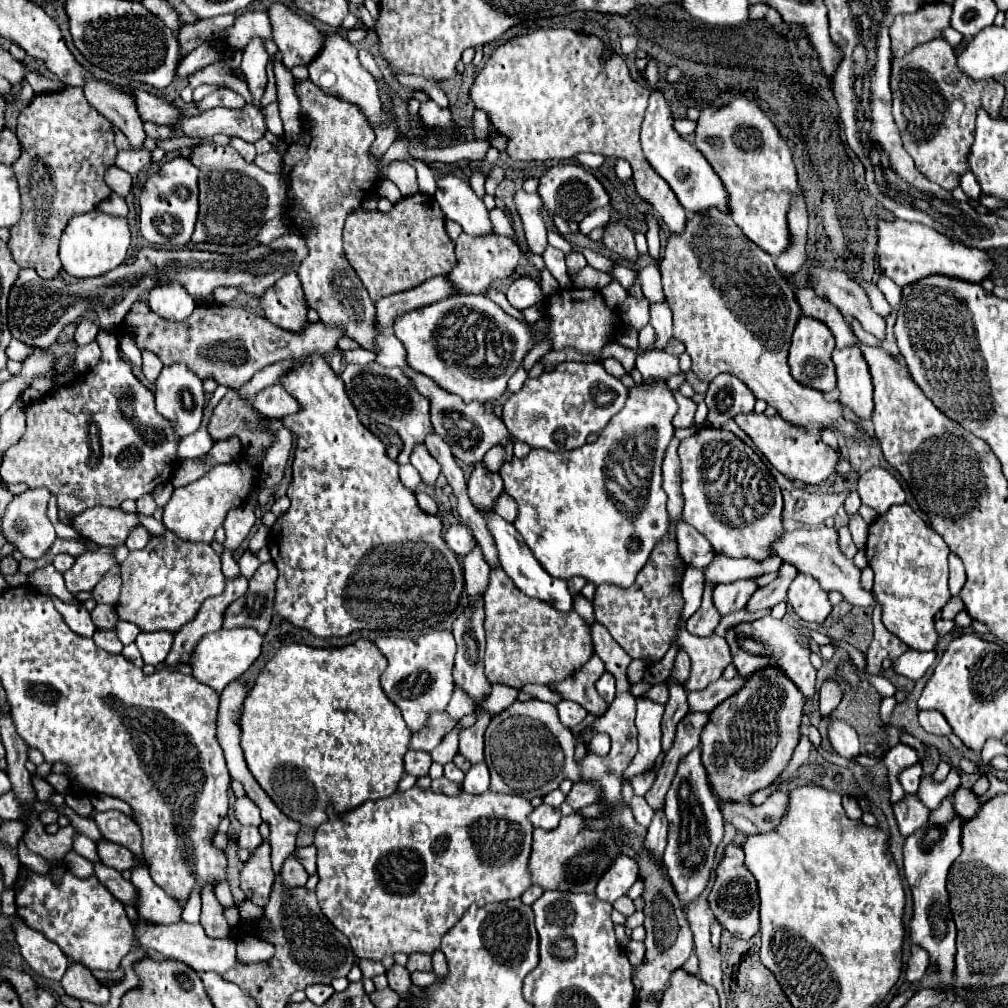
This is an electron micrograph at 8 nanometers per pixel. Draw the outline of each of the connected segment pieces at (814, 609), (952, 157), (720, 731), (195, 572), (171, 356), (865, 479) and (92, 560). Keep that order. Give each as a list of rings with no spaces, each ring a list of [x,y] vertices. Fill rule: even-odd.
[[[798,574],[796,580],[790,584],[788,602],[804,622],[812,624],[822,624],[832,612],[828,594],[820,588],[816,578],[810,578],[806,574]]]
[[[934,38],[918,44],[904,58],[892,58],[890,88],[894,96],[892,114],[916,168],[944,190],[954,190],[960,174],[968,172],[966,156],[974,138],[976,108],[984,106],[994,116],[1000,114],[1004,86],[992,78],[972,82],[972,78],[960,74],[952,46],[944,38]]]
[[[766,666],[750,674],[736,694],[710,712],[710,722],[702,732],[702,764],[718,798],[744,802],[782,774],[800,740],[804,704],[804,694],[784,670]]]
[[[166,530],[162,536],[150,534],[150,542],[142,550],[130,552],[120,564],[120,574],[122,592],[116,612],[120,620],[132,622],[144,632],[176,632],[184,622],[196,616],[196,610],[206,598],[224,590],[220,556],[210,544],[180,540],[172,530]]]
[[[138,300],[126,314],[124,324],[136,326],[138,348],[152,350],[164,362],[164,366],[184,362],[202,380],[214,378],[218,384],[228,388],[240,388],[254,376],[254,372],[280,360],[306,358],[314,354],[326,356],[336,350],[336,342],[340,336],[344,336],[340,326],[326,326],[322,320],[310,322],[310,326],[306,326],[302,332],[292,332],[272,324],[264,316],[222,304],[208,308],[200,306],[184,322],[164,322],[164,318],[156,316],[142,300]]]
[[[874,466],[860,476],[858,494],[862,504],[872,506],[878,514],[886,514],[890,506],[906,502],[900,482],[882,466]]]
[[[100,546],[94,552],[84,552],[82,556],[76,558],[76,564],[64,572],[64,582],[70,594],[78,594],[84,590],[92,590],[100,578],[112,568],[116,566],[116,558],[114,558],[114,546]]]

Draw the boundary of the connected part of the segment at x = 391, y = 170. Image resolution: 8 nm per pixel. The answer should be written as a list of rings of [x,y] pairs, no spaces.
[[[390,162],[388,166],[382,168],[382,174],[384,174],[384,178],[392,180],[400,188],[402,196],[418,192],[416,172],[414,172],[414,168],[410,164],[406,164],[406,162]]]

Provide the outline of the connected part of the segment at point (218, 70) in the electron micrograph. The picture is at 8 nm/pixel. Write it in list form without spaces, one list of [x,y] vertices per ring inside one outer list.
[[[216,62],[210,66],[207,66],[203,70],[194,72],[188,80],[190,80],[190,88],[196,88],[200,84],[212,84],[216,86],[224,86],[224,88],[230,88],[234,92],[238,92],[248,104],[252,102],[252,96],[248,92],[248,86],[244,80],[240,80],[238,76],[234,76],[234,72],[230,74],[232,70],[224,64],[224,62]]]

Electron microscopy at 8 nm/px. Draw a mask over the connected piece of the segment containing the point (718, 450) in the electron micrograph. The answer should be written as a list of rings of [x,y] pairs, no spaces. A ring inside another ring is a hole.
[[[708,428],[682,440],[678,458],[684,496],[682,520],[706,536],[718,554],[756,562],[770,558],[772,544],[784,532],[782,494],[760,456],[732,432]],[[738,498],[742,498],[742,504]]]

